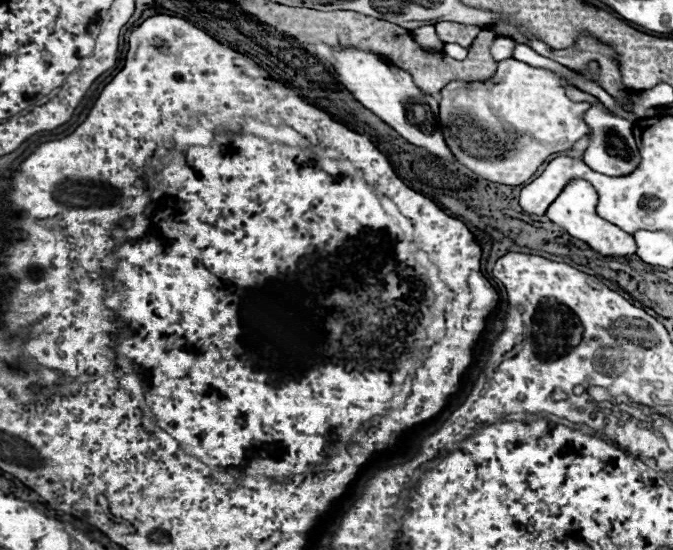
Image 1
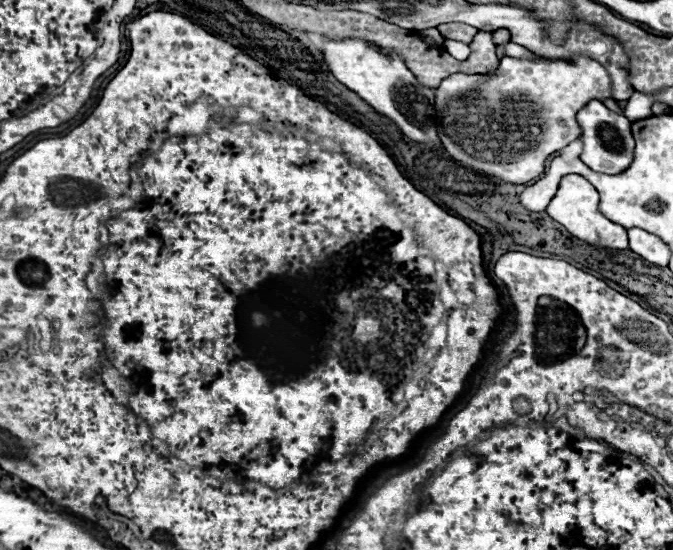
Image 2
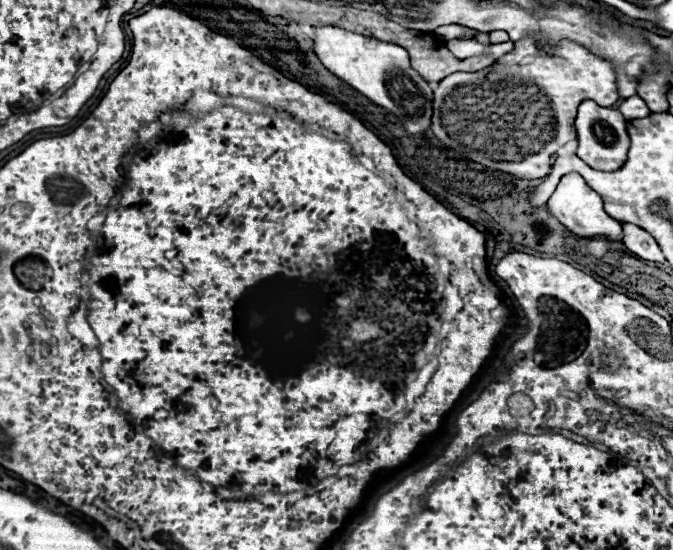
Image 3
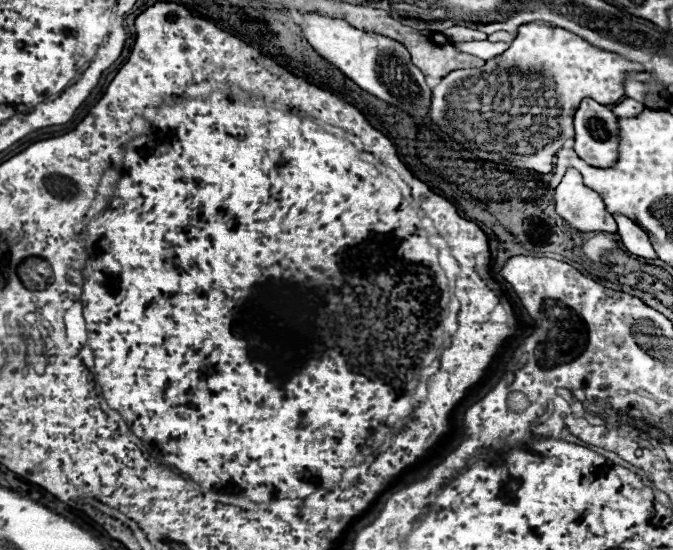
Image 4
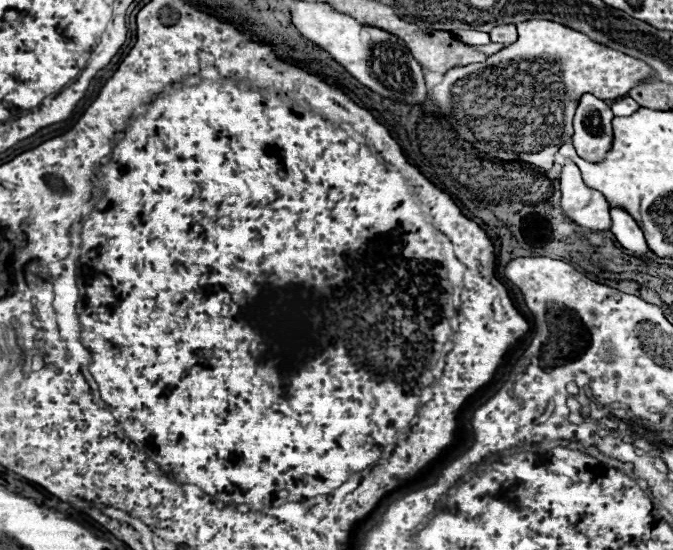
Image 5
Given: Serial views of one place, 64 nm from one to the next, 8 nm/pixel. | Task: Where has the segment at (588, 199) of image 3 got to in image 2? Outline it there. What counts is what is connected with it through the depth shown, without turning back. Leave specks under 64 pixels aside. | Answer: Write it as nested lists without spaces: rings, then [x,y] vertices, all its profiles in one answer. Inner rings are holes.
[[[568,174],[560,180],[560,186],[558,186],[558,192],[556,196],[552,198],[552,202],[548,204],[546,212],[556,220],[560,222],[572,236],[588,242],[588,244],[594,244],[594,246],[600,246],[600,248],[614,248],[614,250],[626,250],[628,248],[628,234],[626,234],[626,228],[622,228],[620,224],[614,224],[610,222],[606,216],[600,214],[600,198],[598,198],[598,192],[596,188],[592,188],[592,184],[588,184],[588,180],[584,180],[582,176],[578,174]]]

